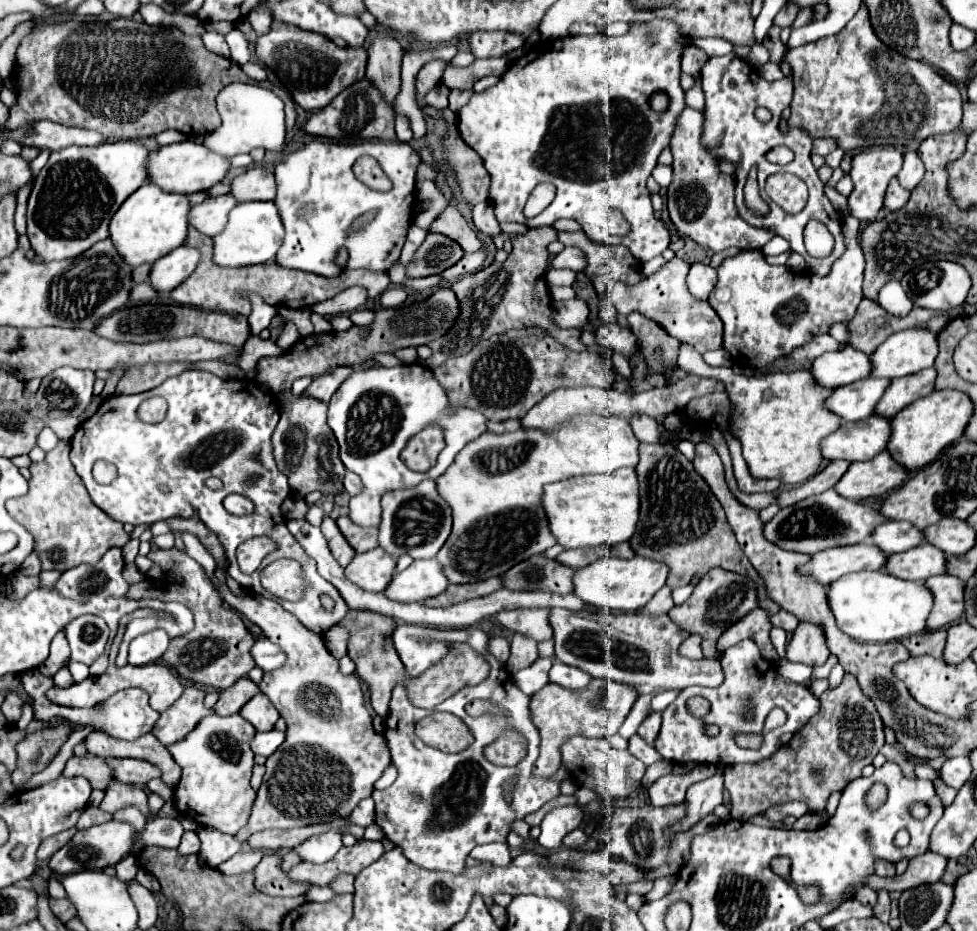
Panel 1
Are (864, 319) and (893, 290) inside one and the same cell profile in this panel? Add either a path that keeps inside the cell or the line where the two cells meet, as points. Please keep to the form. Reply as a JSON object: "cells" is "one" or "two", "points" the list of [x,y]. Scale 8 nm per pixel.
{"cells":"two","points":[[877,302],[888,313],[891,313],[894,317],[901,318],[909,316],[911,310],[915,307]]}

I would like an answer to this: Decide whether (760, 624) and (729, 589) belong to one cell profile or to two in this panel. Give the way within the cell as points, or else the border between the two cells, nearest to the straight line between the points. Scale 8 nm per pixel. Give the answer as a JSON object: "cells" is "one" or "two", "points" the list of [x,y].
{"cells":"two","points":[[719,654],[717,652],[717,642],[722,633],[734,625],[734,623],[741,621],[748,613],[751,613],[759,606]]}

